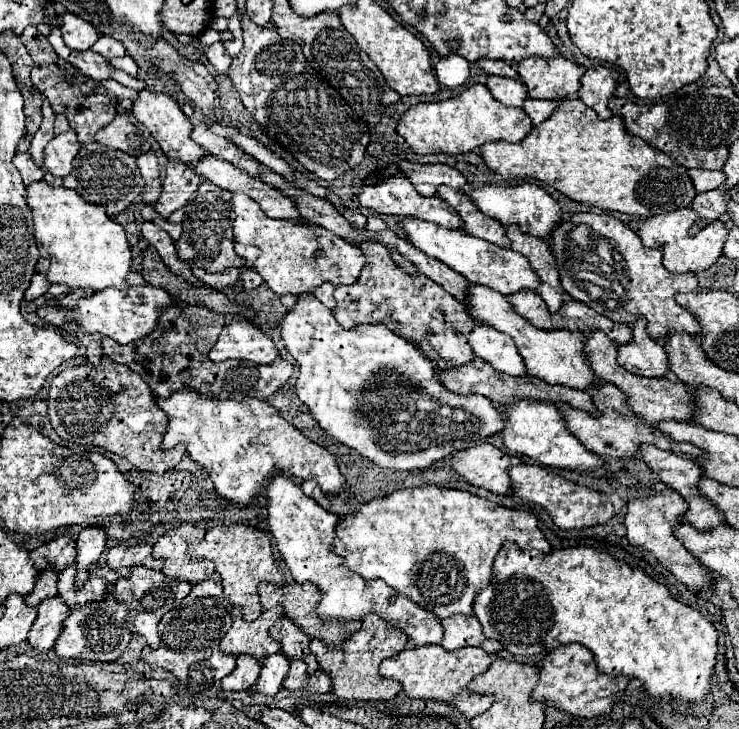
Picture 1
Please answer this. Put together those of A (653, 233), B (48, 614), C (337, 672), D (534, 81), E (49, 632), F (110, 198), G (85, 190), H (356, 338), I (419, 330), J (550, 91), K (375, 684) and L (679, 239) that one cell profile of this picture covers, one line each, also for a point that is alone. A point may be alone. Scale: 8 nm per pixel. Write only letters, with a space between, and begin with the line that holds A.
A L
B E
C K
D J
F G
H
I

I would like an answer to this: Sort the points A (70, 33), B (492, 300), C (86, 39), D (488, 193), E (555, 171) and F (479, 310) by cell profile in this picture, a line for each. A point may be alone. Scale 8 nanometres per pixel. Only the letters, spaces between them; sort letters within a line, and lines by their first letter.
A C
B F
D
E

